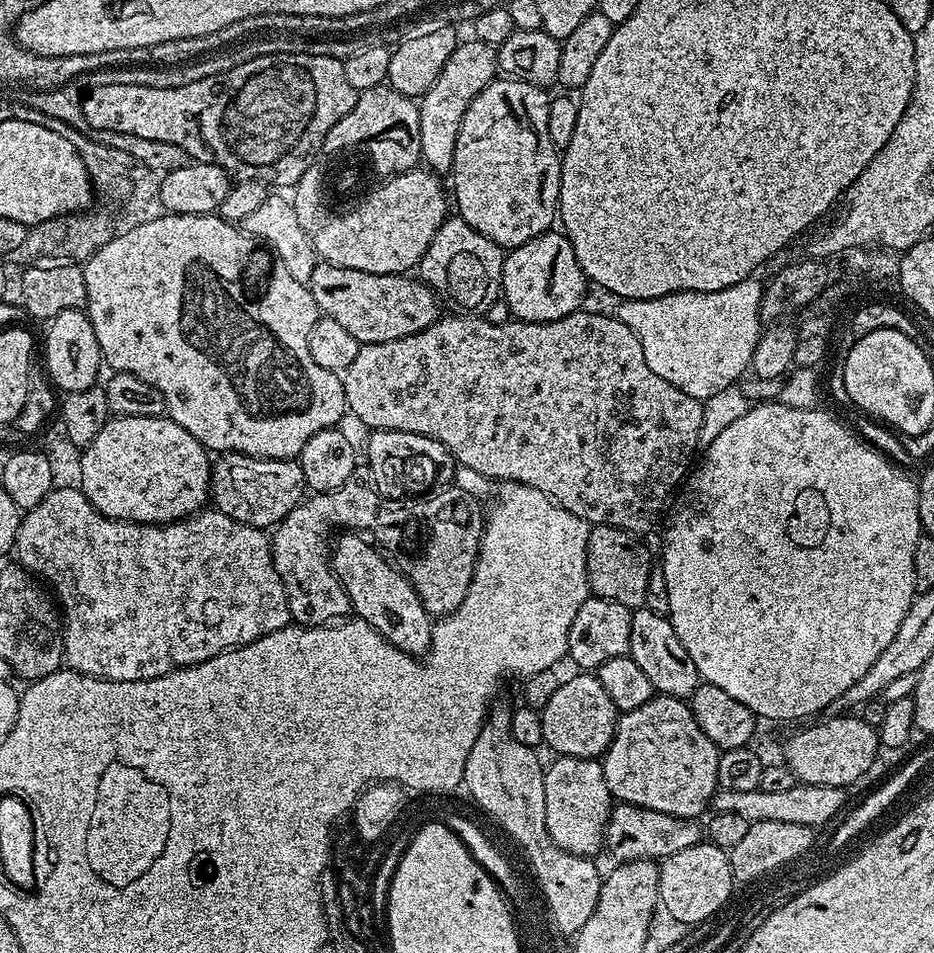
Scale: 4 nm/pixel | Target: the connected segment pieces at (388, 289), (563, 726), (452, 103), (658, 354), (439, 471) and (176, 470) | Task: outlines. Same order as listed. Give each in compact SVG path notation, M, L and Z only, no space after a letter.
M320 262L317 263L307 286L312 291L317 309L323 315L334 318L334 322L339 322L349 334L354 334L354 338L358 338L358 342L363 346L378 342L390 342L394 338L413 336L426 330L435 320L441 319L441 301L436 293L423 280L419 278L411 280L412 278L408 274L398 276L394 274L366 274L366 270L346 270L342 266Z
M576 674L565 679L554 690L550 702L539 709L542 718L542 734L544 744L553 748L556 756L573 756L574 758L603 757L608 751L610 742L616 733L618 713L614 702L610 702L610 694L606 694L602 682L598 682L595 674Z
M468 38L465 44L464 41L457 43L454 54L450 54L449 60L446 61L446 66L442 66L442 74L438 74L438 82L434 82L434 86L430 86L430 90L426 90L426 94L419 97L420 158L431 171L437 174L451 173L452 155L454 154L454 146L456 145L462 118L466 114L470 102L474 102L474 98L478 98L478 94L482 89L497 79L498 65L496 63L496 54L497 49L493 45L475 38Z
M749 278L726 290L713 292L675 292L649 300L620 300L614 309L620 320L642 342L642 354L658 378L678 386L682 394L701 402L718 390L726 390L752 367L752 355L760 341L762 321L760 303L764 284Z
M376 430L369 436L372 437L368 440L368 468L372 471L371 483L381 497L396 496L400 488L405 488L408 492L420 492L416 494L431 493L437 487L435 484L439 476L441 485L448 486L453 483L458 465L448 453L448 448L442 446L442 442L426 438L422 434L398 430Z
M167 415L109 418L81 456L80 491L102 515L115 520L172 524L201 511L210 496L212 464L208 449Z

